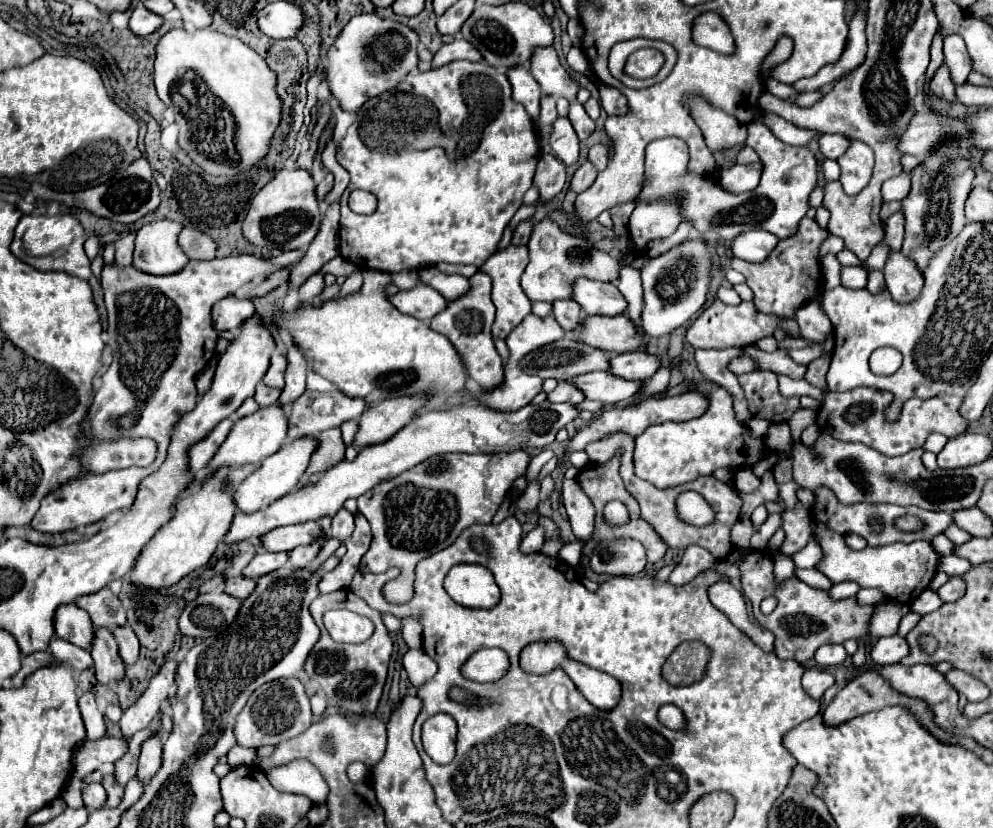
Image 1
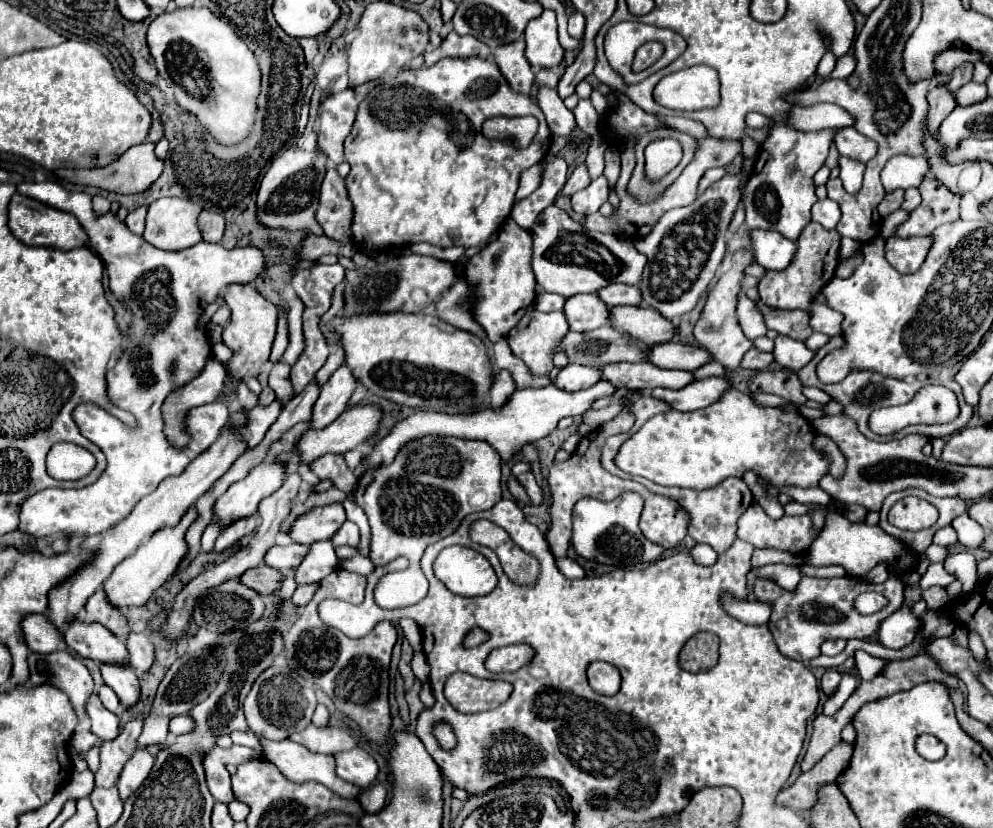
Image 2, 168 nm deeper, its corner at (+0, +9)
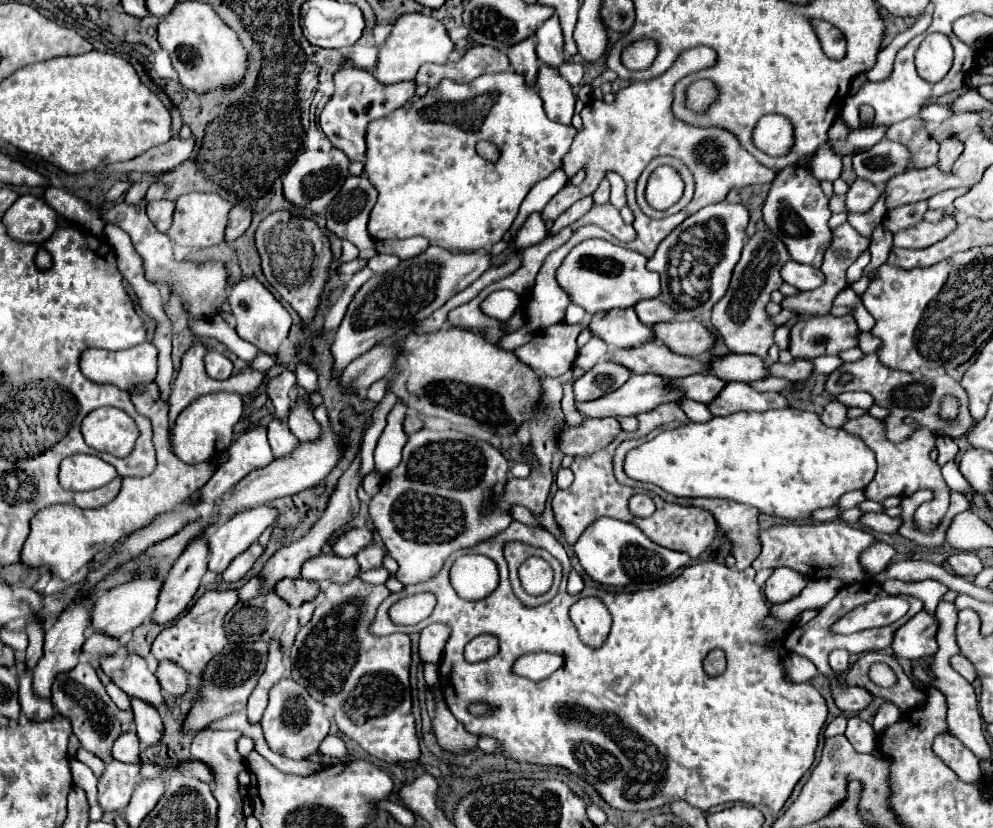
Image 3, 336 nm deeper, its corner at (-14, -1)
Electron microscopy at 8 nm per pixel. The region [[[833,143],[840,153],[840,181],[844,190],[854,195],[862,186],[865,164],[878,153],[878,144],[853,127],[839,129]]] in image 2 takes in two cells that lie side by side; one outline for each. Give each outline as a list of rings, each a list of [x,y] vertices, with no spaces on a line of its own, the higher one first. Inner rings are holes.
[[[853,127],[839,129],[833,143],[840,157],[851,158],[853,161],[863,162],[864,165],[872,161],[878,153],[877,142],[863,136]]]
[[[844,156],[839,158],[839,177],[844,190],[848,194],[859,192],[863,183],[865,165],[863,162],[853,161]]]

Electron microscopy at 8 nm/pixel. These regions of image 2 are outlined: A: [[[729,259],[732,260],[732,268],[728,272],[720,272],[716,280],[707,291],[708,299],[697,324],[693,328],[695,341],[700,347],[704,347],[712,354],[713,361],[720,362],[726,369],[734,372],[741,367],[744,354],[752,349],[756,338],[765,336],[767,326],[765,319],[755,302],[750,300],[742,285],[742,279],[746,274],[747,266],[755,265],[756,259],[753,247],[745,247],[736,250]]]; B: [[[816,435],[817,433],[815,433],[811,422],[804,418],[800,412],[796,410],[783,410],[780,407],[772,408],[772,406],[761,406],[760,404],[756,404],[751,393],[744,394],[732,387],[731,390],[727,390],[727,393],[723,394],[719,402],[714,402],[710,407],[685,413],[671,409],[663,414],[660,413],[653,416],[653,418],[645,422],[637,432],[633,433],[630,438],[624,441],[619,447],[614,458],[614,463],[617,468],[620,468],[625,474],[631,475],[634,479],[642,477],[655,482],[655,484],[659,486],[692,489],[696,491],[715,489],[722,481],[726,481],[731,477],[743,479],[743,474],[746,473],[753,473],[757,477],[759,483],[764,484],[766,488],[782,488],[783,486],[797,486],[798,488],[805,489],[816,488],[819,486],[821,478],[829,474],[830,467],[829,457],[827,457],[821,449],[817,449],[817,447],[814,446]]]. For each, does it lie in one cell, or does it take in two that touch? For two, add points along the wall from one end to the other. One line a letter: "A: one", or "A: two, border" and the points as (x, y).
A: two, border (743, 292), (738, 296), (735, 311), (739, 327), (752, 341)
B: one

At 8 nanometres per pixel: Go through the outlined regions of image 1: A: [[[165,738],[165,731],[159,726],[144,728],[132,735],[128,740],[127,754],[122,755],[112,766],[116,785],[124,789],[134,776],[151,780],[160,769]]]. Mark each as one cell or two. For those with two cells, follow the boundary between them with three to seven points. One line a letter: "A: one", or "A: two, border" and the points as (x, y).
A: two, border (156, 727), (140, 744), (135, 775)

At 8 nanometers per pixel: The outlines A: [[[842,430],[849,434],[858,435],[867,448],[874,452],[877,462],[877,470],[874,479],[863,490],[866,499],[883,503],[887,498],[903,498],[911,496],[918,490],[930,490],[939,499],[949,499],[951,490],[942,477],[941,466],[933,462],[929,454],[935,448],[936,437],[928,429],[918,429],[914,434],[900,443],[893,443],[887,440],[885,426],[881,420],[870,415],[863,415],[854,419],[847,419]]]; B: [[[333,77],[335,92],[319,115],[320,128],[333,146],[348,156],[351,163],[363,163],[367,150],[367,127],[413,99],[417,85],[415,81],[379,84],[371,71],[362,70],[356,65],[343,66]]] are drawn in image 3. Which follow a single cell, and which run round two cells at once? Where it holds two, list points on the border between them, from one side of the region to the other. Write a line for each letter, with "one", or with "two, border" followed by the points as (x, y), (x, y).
A: one
B: one

